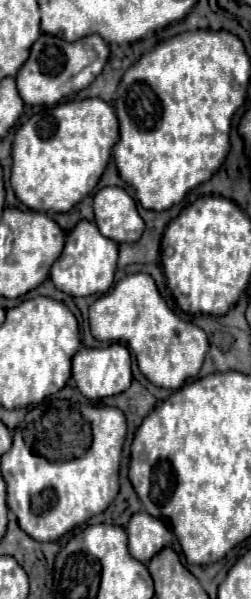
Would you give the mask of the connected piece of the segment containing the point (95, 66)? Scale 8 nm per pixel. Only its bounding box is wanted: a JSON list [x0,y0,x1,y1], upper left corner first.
[16,33,108,105]

